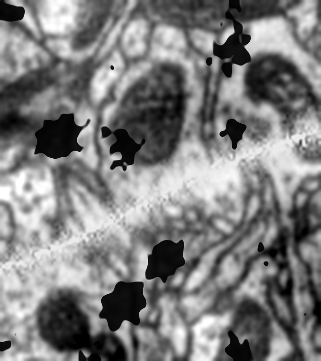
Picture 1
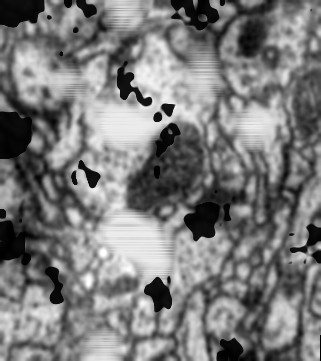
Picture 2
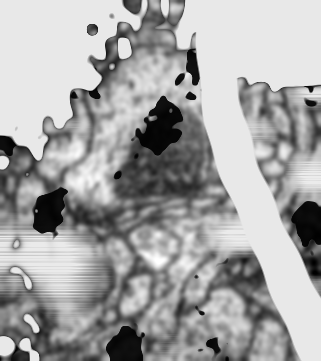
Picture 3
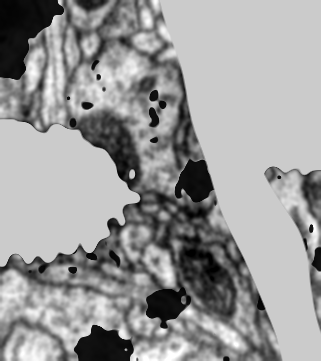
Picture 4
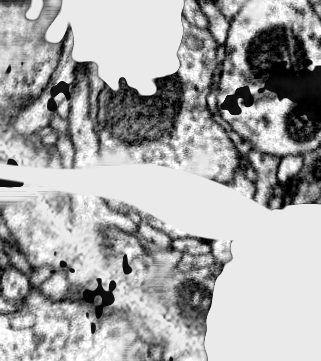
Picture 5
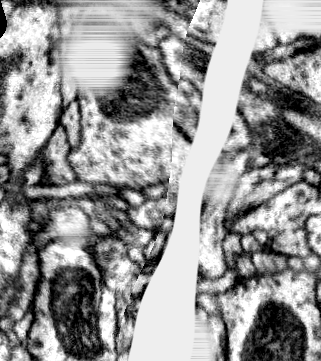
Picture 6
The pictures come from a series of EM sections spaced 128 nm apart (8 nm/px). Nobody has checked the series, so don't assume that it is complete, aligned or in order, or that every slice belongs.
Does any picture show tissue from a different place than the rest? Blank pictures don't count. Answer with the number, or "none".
none

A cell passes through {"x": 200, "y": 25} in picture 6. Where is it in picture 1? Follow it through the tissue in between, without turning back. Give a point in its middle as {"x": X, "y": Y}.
{"x": 60, "y": 13}

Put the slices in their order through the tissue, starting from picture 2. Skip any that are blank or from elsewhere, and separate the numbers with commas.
2, 3, 4, 5, 1, 6

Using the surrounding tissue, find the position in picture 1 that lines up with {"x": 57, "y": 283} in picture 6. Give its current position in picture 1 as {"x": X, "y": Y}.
{"x": 263, "y": 300}

